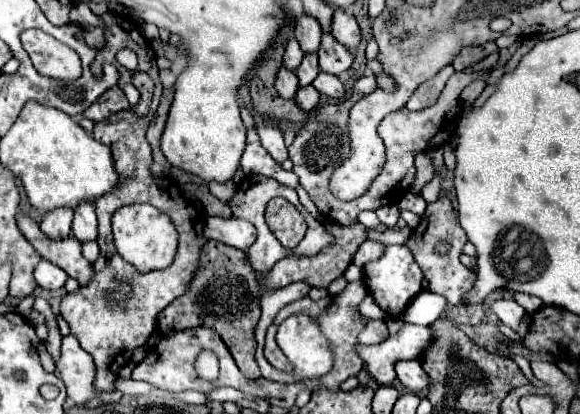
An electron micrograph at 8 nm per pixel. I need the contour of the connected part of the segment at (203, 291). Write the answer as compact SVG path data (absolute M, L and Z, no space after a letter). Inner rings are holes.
M209 240L203 246L201 264L189 290L159 314L159 332L169 336L183 328L209 326L223 338L239 370L251 380L261 378L259 366L255 362L255 324L259 320L259 290L261 288L257 282L257 274L253 272L247 256L241 250Z

